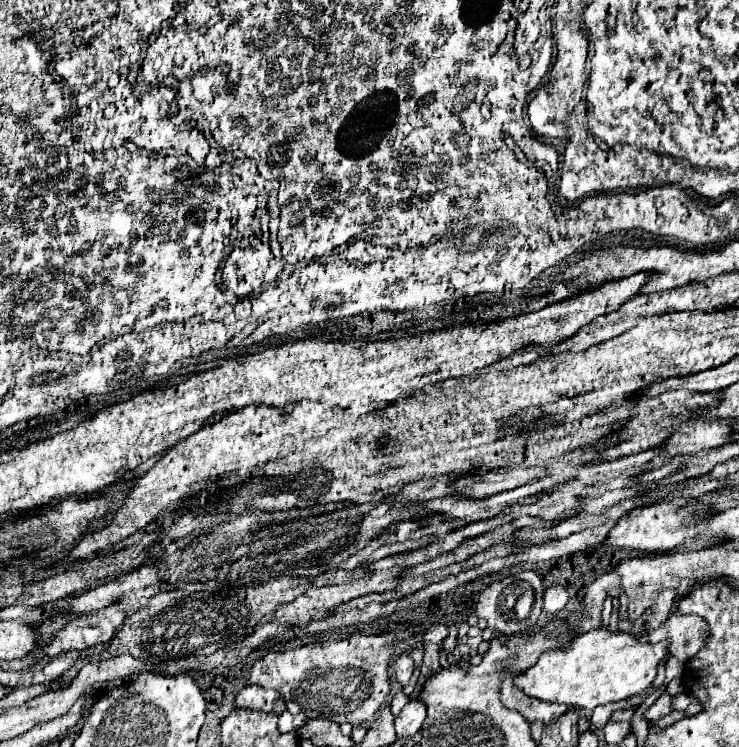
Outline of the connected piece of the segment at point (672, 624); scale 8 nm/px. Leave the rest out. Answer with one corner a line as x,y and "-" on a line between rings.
680,612
670,614
666,624
656,630
646,632
646,640
650,644
668,642
668,652
680,662
690,660
704,646
708,636
708,624
700,616
682,616

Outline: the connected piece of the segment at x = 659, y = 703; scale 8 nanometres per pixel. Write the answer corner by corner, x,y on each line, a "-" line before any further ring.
662,694
646,712
644,712
644,718
646,720
656,720
656,718
662,718
666,714
670,714
670,704
672,704
672,698

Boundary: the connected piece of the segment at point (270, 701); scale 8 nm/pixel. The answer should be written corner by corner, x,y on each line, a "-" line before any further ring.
246,686
236,696
236,708
250,708
260,712
284,712
284,700
280,700
276,690
264,690
260,686

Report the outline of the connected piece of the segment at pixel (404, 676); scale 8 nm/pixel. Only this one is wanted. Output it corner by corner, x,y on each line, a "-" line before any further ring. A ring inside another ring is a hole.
408,654
398,656
398,658
396,658
396,662
394,662
396,680
398,680
402,686
406,686
406,684
410,682
412,674
414,674
414,668
416,668
416,664
414,664
414,660
412,660

